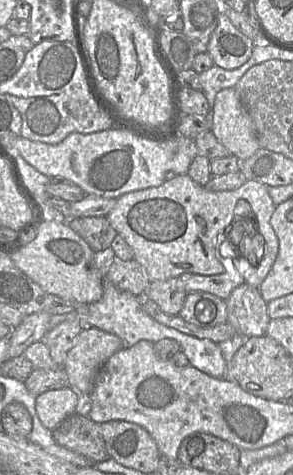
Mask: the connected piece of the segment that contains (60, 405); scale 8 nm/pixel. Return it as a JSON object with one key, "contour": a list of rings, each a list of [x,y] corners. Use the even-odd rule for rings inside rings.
{"contour":[[[70,388],[46,391],[35,397],[35,409],[41,423],[49,430],[75,413],[78,393]]]}

